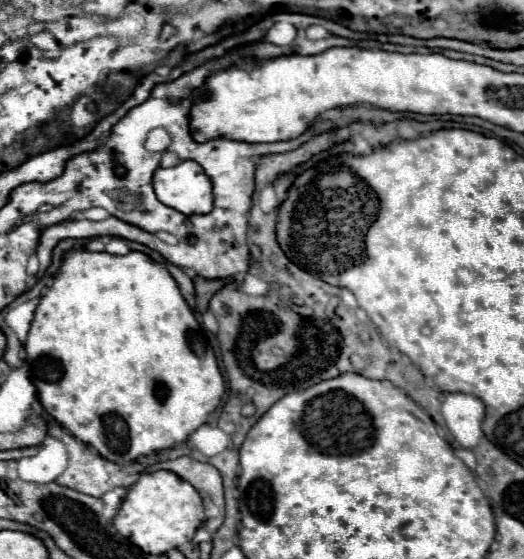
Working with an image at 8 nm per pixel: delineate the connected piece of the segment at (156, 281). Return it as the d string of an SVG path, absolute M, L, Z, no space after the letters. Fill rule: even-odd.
M70 250L62 260L60 274L56 276L52 288L40 298L24 350L26 350L26 364L30 368L30 378L38 390L38 400L44 406L44 410L52 418L56 418L66 430L70 430L72 436L86 442L88 446L94 446L102 454L102 458L110 458L110 462L118 462L118 464L126 464L126 462L136 460L138 456L146 456L146 454L182 444L218 408L220 398L226 390L224 378L216 364L214 350L212 350L212 346L208 346L206 336L202 336L200 326L198 326L192 310L188 308L186 300L182 298L174 278L162 264L150 260L142 252L130 252L126 256L112 256L106 252Z

